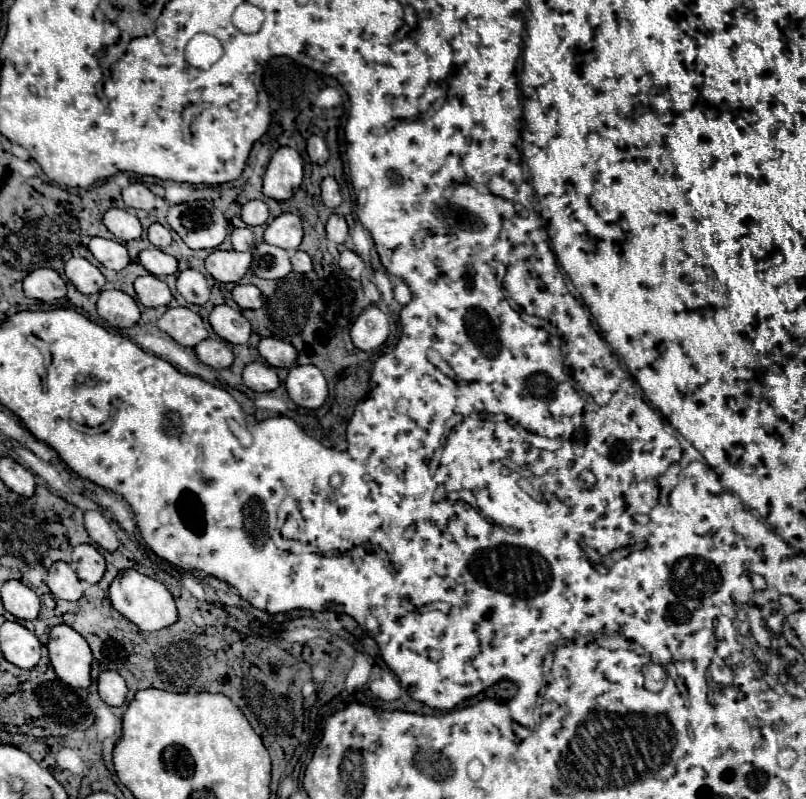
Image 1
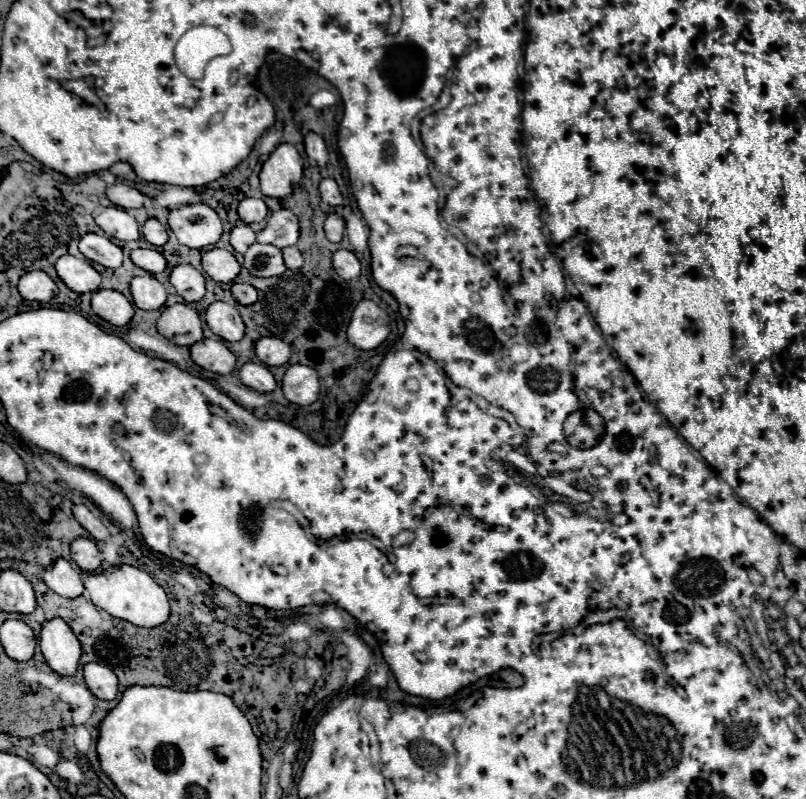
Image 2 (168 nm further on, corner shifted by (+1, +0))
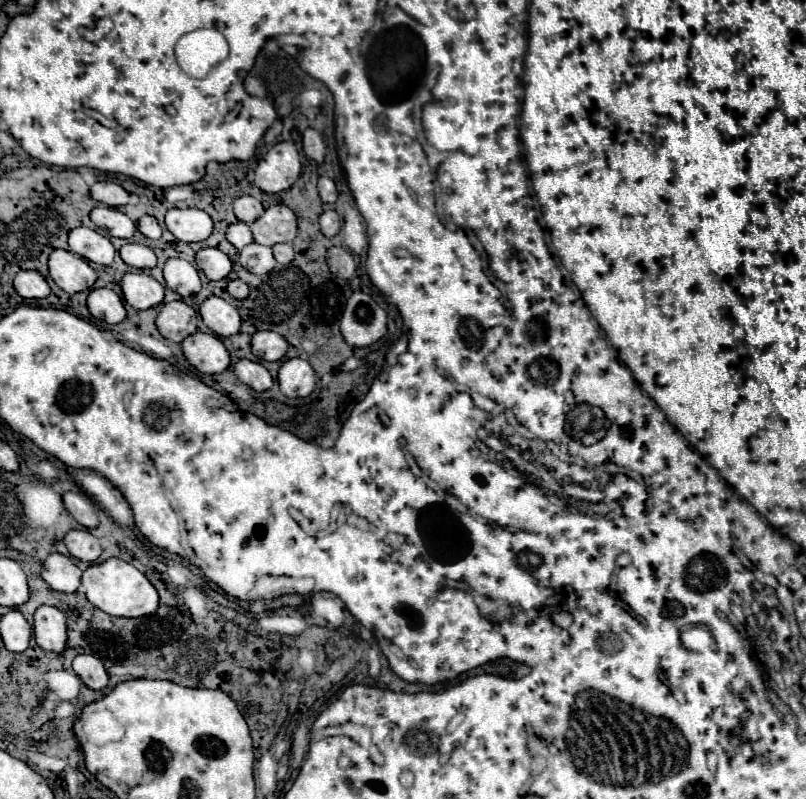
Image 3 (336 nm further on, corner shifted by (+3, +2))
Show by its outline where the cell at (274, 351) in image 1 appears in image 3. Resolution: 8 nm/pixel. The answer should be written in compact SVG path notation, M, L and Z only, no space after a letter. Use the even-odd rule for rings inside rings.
M256 331L252 335L252 353L260 361L280 361L286 355L288 343L274 331Z

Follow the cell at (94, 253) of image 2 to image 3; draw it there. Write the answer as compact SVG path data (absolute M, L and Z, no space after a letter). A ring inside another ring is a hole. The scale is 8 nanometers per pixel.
M88 227L72 229L68 237L68 245L76 255L98 265L112 265L112 259L116 255L116 249L108 241L108 237Z

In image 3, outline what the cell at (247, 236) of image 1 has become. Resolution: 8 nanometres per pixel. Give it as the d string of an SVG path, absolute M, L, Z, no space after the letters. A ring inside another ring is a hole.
M234 223L234 225L230 225L228 229L226 229L226 239L240 251L240 249L244 249L246 245L250 245L254 239L252 239L252 231L250 231L250 227L246 225L246 223Z

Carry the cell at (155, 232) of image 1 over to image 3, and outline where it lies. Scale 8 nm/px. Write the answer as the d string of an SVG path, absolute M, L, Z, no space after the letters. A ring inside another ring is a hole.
M144 215L144 217L138 219L138 229L150 239L160 239L160 235L162 235L162 229L160 229L158 221L150 215Z

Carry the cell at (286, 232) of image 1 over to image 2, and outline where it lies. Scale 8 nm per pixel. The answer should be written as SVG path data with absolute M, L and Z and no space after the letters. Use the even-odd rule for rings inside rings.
M290 209L272 213L266 227L258 231L258 243L270 243L278 249L296 245L298 241L298 217Z

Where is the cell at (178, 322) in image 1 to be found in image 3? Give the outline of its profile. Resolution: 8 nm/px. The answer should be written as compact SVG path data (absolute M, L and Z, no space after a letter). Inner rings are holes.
M184 301L164 303L156 317L156 327L168 341L182 343L196 331L196 311Z

